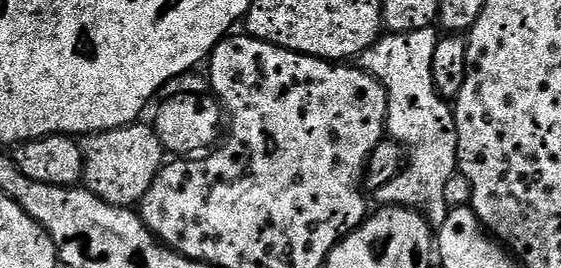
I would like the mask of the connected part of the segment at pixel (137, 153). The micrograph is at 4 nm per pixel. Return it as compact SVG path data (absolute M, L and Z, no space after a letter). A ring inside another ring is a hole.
M135 123L103 133L91 133L81 142L85 188L109 205L137 206L162 170L164 150L160 139L149 124L142 124Z

